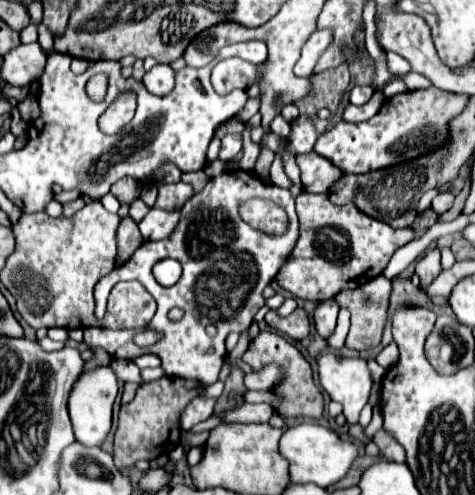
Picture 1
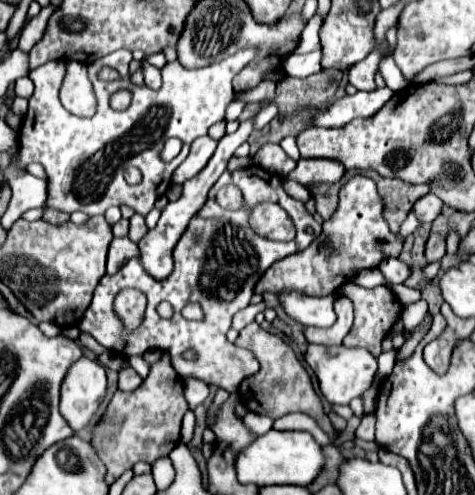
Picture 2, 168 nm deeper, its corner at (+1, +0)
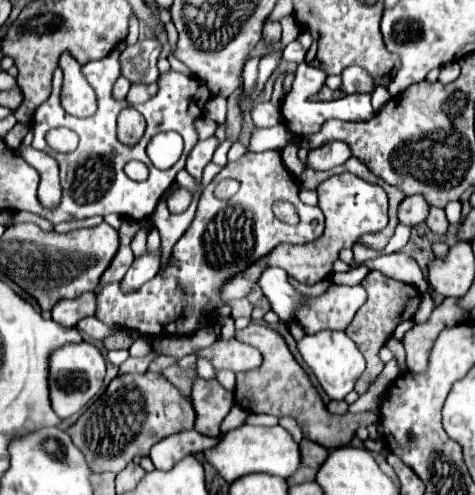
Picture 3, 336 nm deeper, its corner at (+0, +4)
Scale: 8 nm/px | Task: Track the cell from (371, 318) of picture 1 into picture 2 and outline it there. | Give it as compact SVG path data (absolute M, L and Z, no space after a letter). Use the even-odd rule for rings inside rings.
M346 283L346 285L342 285L340 293L346 295L348 299L352 299L352 303L354 303L354 325L352 325L350 333L344 337L343 345L346 347L364 347L372 355L378 357L382 353L382 339L390 333L390 329L394 327L394 321L398 321L398 317L402 313L400 301L396 299L394 291L388 289L386 285L364 289L356 283Z

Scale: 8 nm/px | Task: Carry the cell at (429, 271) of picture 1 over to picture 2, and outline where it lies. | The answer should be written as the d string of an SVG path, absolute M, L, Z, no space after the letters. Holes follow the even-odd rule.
M432 233L426 243L426 259L430 263L440 261L446 255L446 237L440 233Z

